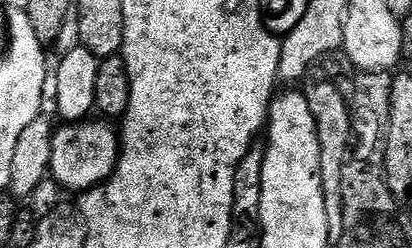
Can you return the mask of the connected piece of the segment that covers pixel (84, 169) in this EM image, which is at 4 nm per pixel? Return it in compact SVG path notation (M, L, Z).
M106 122L67 123L53 133L53 151L51 153L50 174L63 187L82 193L98 187L111 178L119 163L121 143L118 134L109 128Z

